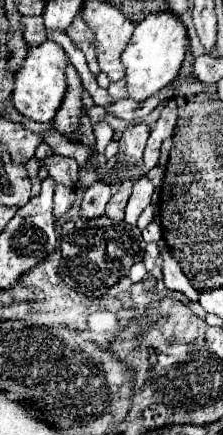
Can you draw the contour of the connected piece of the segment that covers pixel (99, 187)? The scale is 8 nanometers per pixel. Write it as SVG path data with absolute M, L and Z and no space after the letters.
M95 181L95 183L87 189L87 193L85 193L85 197L83 197L81 217L85 217L85 219L101 217L109 199L111 199L111 189L109 189L109 185L105 185L103 181Z

